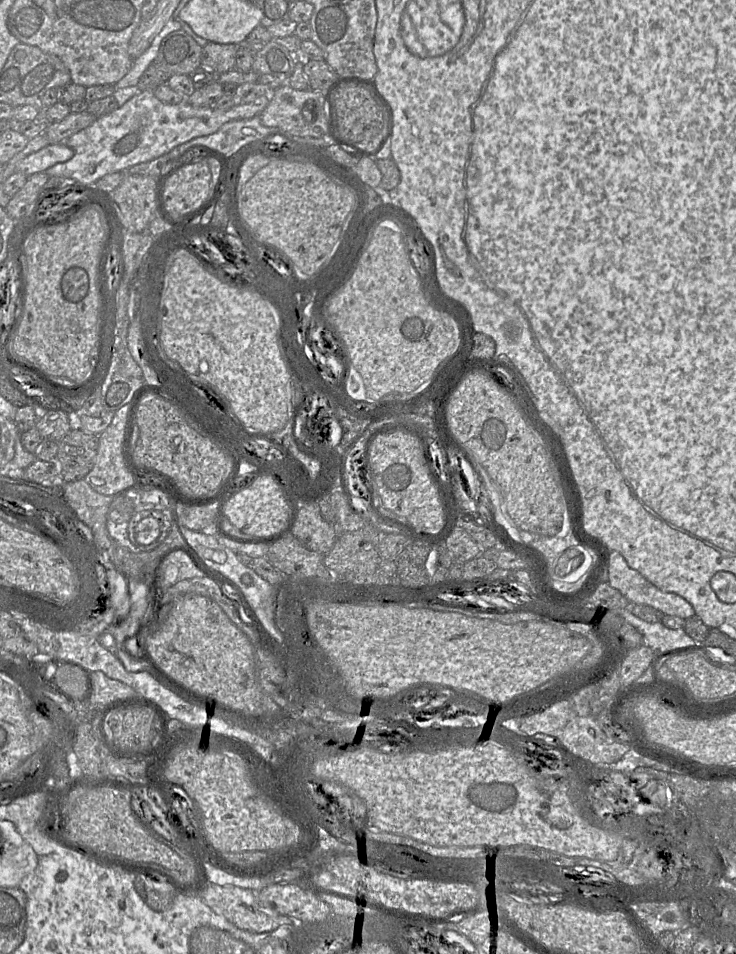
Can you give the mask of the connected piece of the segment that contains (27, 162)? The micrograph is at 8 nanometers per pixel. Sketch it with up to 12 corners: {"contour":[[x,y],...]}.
{"contour":[[52,143],[21,160],[15,172],[31,176],[66,162],[74,150]]}

